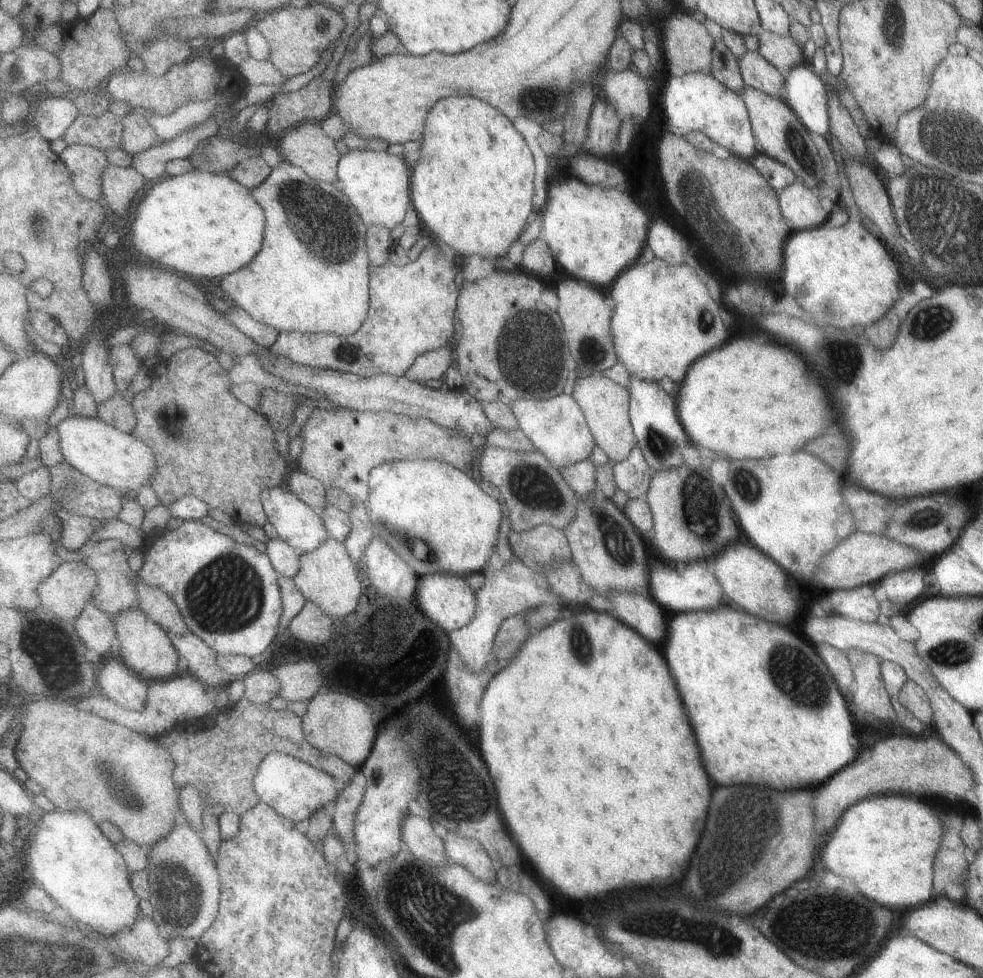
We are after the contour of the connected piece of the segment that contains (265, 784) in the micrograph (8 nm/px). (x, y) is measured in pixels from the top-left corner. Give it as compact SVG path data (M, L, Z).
M273 752L269 756L265 756L259 774L255 778L255 788L263 800L263 804L273 806L281 816L293 820L293 822L301 822L301 820L309 820L313 814L331 808L335 804L335 800L341 794L341 784L337 782L337 778L329 772L323 772L319 768L315 768L313 764L307 764L301 758L295 756L287 756L283 752Z

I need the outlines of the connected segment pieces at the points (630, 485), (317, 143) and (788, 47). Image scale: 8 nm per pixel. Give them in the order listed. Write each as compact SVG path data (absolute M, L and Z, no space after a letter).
M635 448L629 456L629 460L615 464L615 476L619 490L623 490L629 500L645 500L649 496L655 470L647 462L641 448Z
M307 122L279 138L279 142L287 162L301 166L319 182L339 184L339 162L343 160L343 152L337 140L321 128L321 122Z
M761 32L757 36L757 54L767 60L779 74L787 74L793 66L803 62L803 50L799 44L793 42L791 36L783 38L773 32Z

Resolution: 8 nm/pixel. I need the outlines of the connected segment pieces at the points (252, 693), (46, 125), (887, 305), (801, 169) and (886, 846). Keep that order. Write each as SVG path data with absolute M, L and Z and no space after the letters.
M255 670L245 680L245 698L255 704L271 704L281 694L281 680L275 672Z
M51 96L39 104L37 110L33 110L33 120L37 124L37 130L49 140L61 140L63 134L69 132L77 116L81 114L75 96Z
M825 136L829 146L833 148L833 154L839 154L837 158L837 176L841 180L841 206L847 210L849 224L843 224L839 228L827 228L821 224L819 228L809 228L809 230L799 230L791 232L785 246L783 246L783 270L779 282L783 284L783 294L789 294L795 298L795 302L803 308L805 314L809 314L819 328L837 328L841 332L851 330L851 328L867 328L875 322L879 322L899 300L899 288L901 288L901 278L897 272L895 260L891 260L891 250L885 246L885 240L875 236L875 230L867 228L867 222L863 222L861 212L857 212L857 204L853 200L847 176L843 172L843 150L841 144L837 142L835 136Z
M745 86L741 90L741 100L747 108L751 130L753 130L755 140L761 146L761 154L785 164L799 180L803 180L803 186L807 186L809 190L817 190L823 184L823 178L827 176L825 164L819 158L819 152L813 140L809 138L809 130L799 122L797 114L781 98L773 98L755 88Z
M887 794L871 796L845 810L823 848L821 870L851 878L859 894L885 908L913 908L931 898L933 860L943 840L943 820L927 800Z

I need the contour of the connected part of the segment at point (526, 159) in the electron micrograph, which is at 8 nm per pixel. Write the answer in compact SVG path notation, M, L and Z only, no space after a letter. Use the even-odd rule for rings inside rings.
M471 96L439 100L429 114L427 136L421 144L417 168L413 170L413 206L435 238L443 240L465 258L483 256L487 260L497 260L507 256L509 246L525 232L529 214L533 212L533 198L535 156L523 134L513 126L511 118L491 104Z

